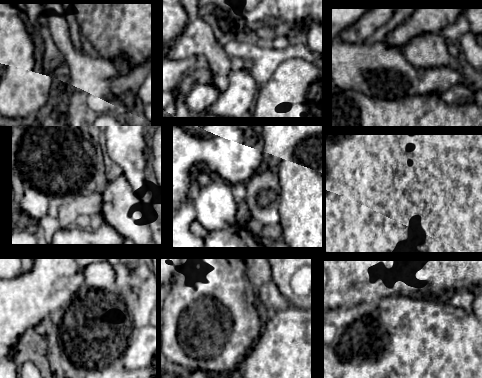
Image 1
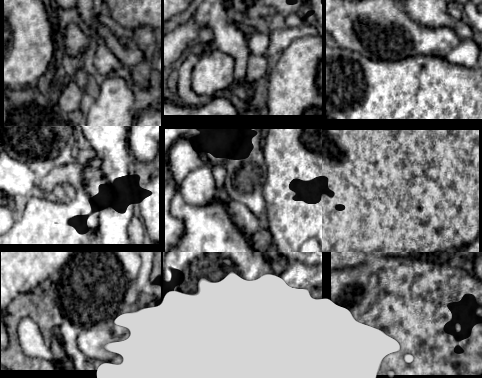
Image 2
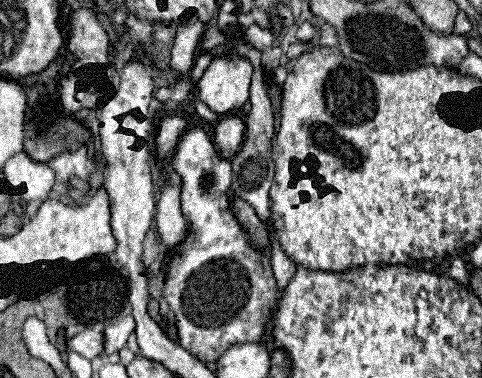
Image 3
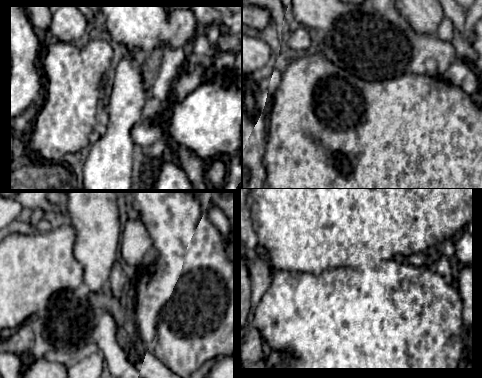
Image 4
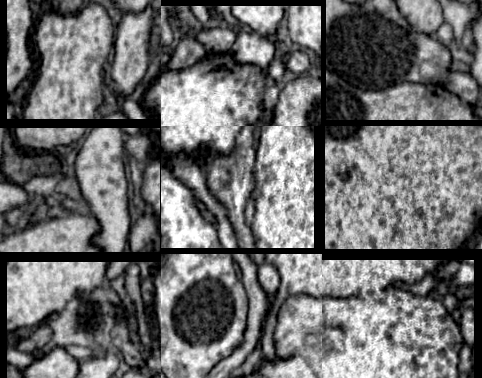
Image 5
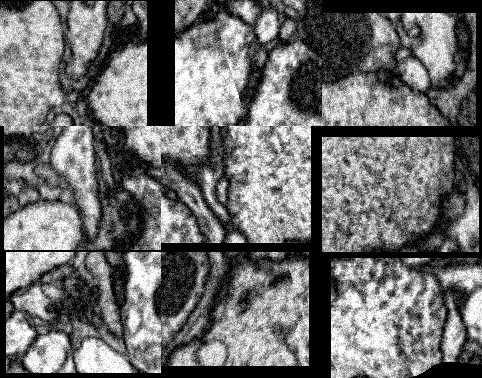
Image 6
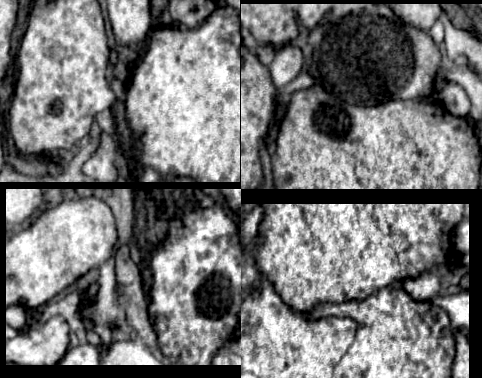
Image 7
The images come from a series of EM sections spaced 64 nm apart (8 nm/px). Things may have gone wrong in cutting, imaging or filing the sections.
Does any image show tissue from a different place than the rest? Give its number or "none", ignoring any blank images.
none

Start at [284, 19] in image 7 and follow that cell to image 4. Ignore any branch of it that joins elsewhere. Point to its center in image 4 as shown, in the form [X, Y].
[258, 18]

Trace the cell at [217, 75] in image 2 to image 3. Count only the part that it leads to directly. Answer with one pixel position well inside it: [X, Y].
[226, 86]

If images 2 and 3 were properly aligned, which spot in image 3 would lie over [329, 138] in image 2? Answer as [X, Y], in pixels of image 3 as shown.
[342, 138]

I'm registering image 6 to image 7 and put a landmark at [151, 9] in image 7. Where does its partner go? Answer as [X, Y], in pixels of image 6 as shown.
[110, 6]

